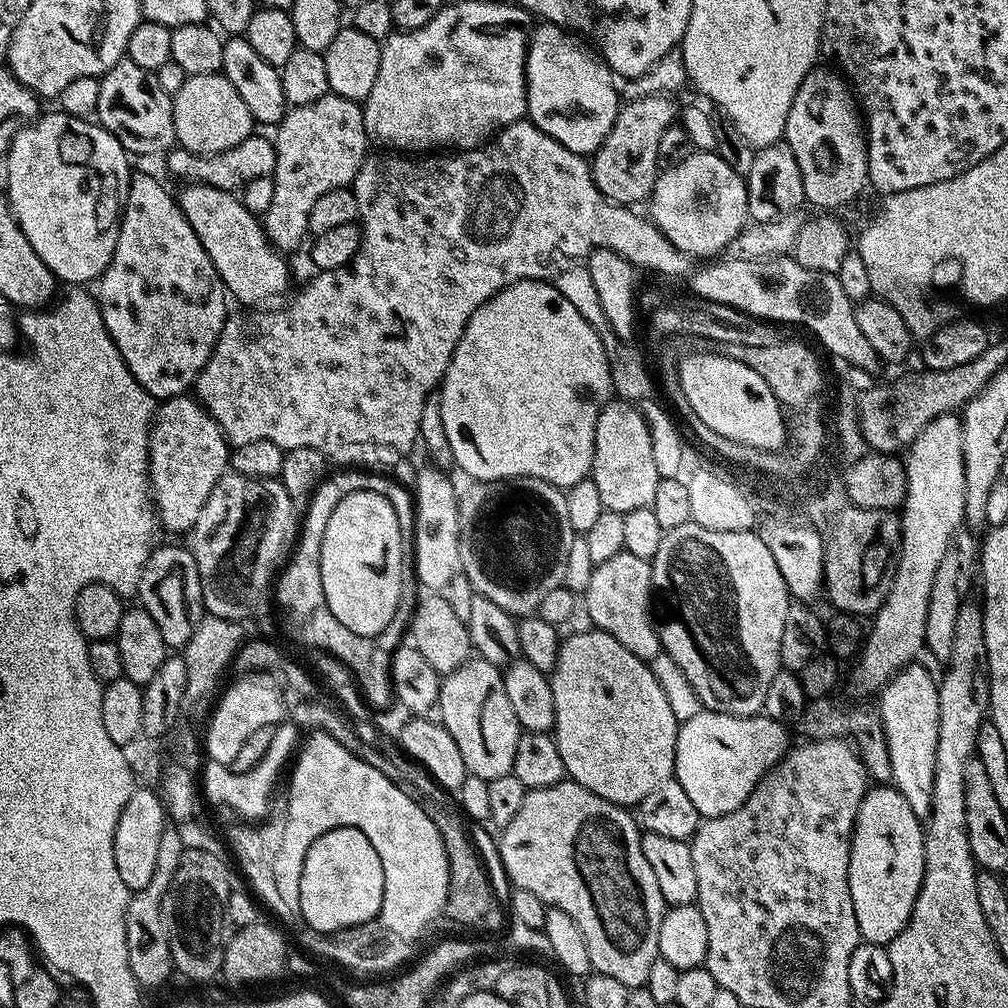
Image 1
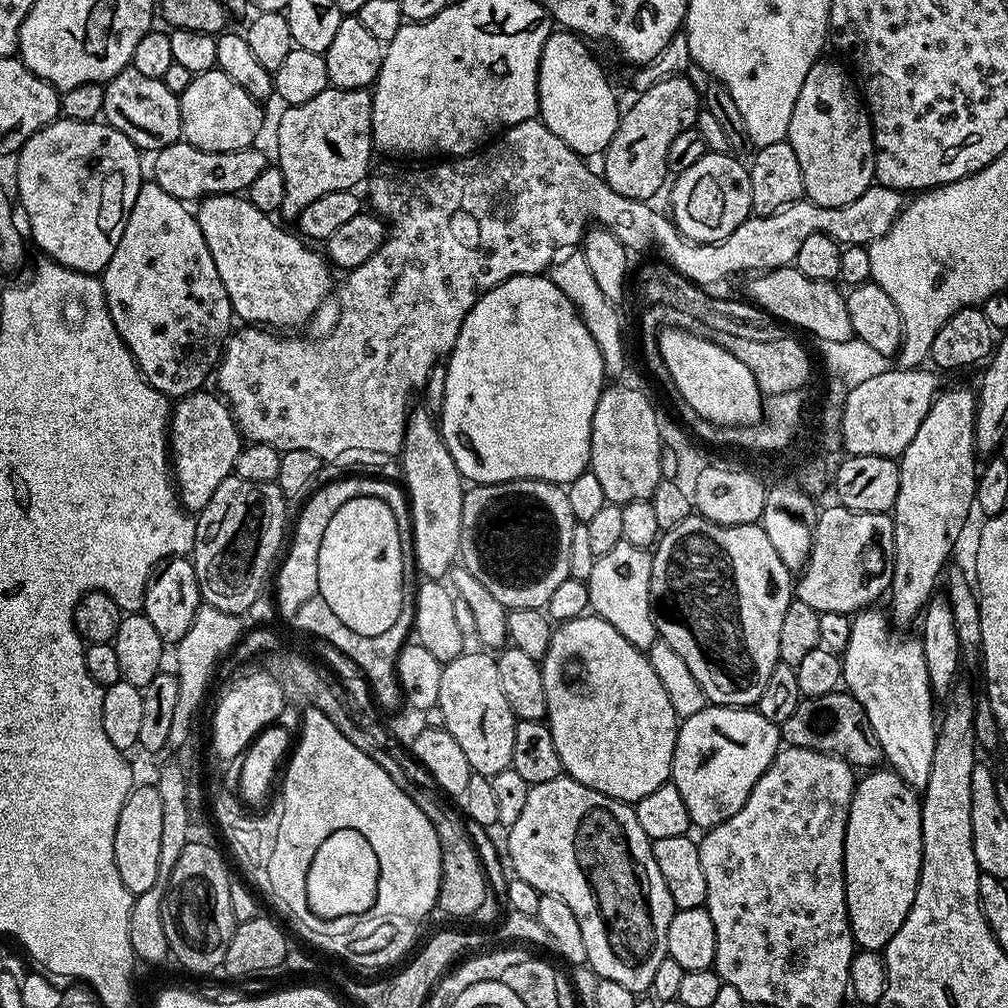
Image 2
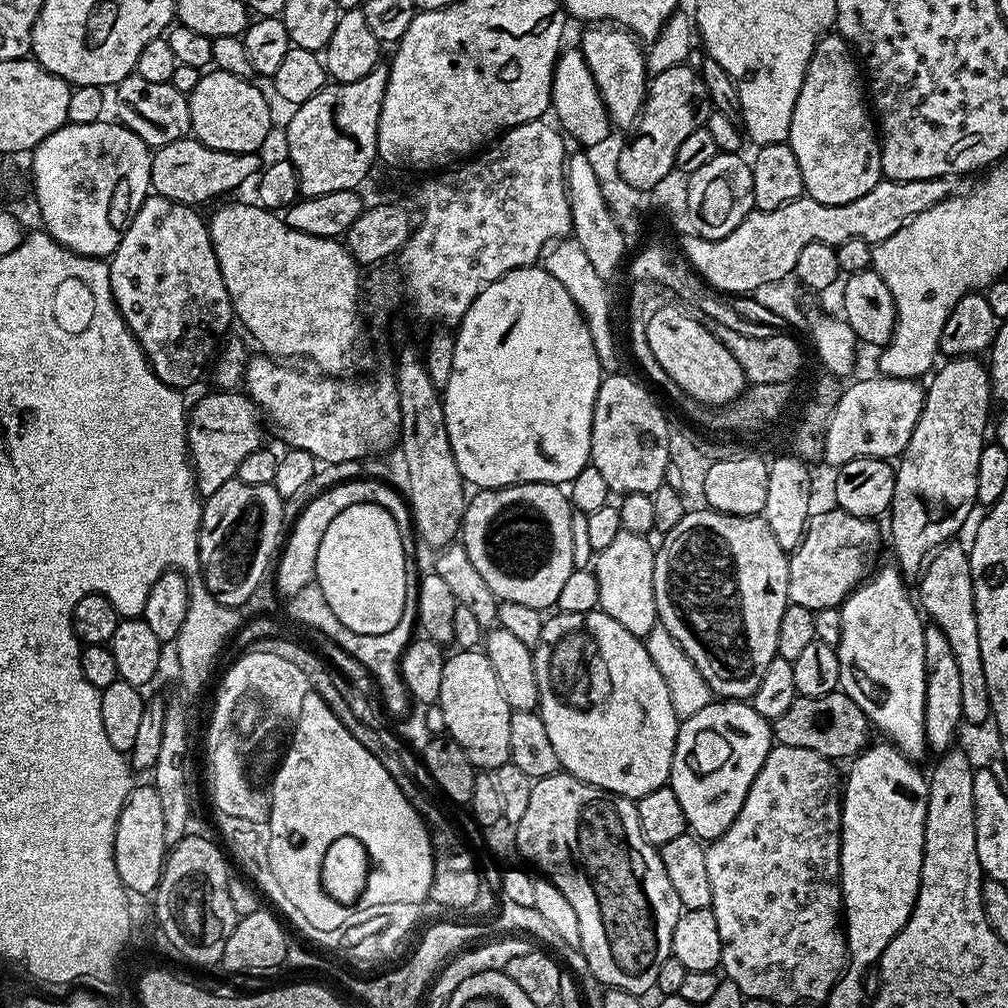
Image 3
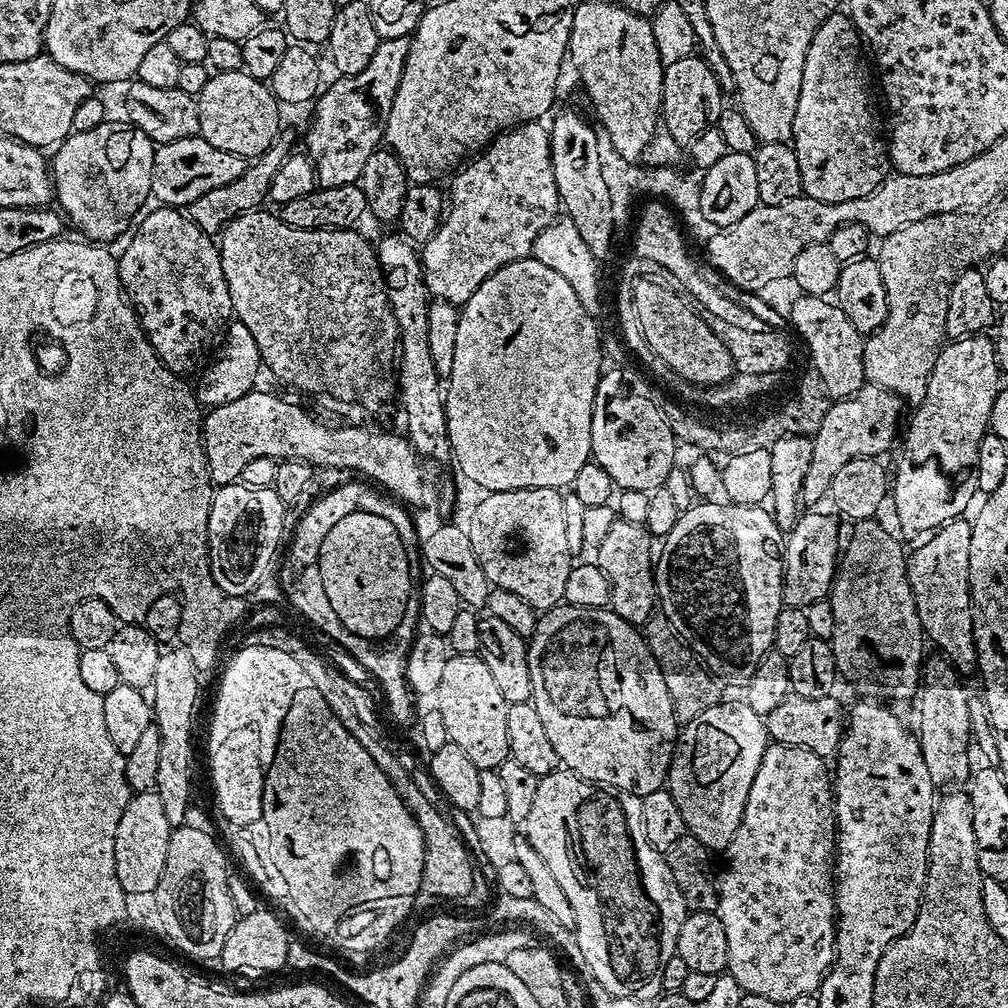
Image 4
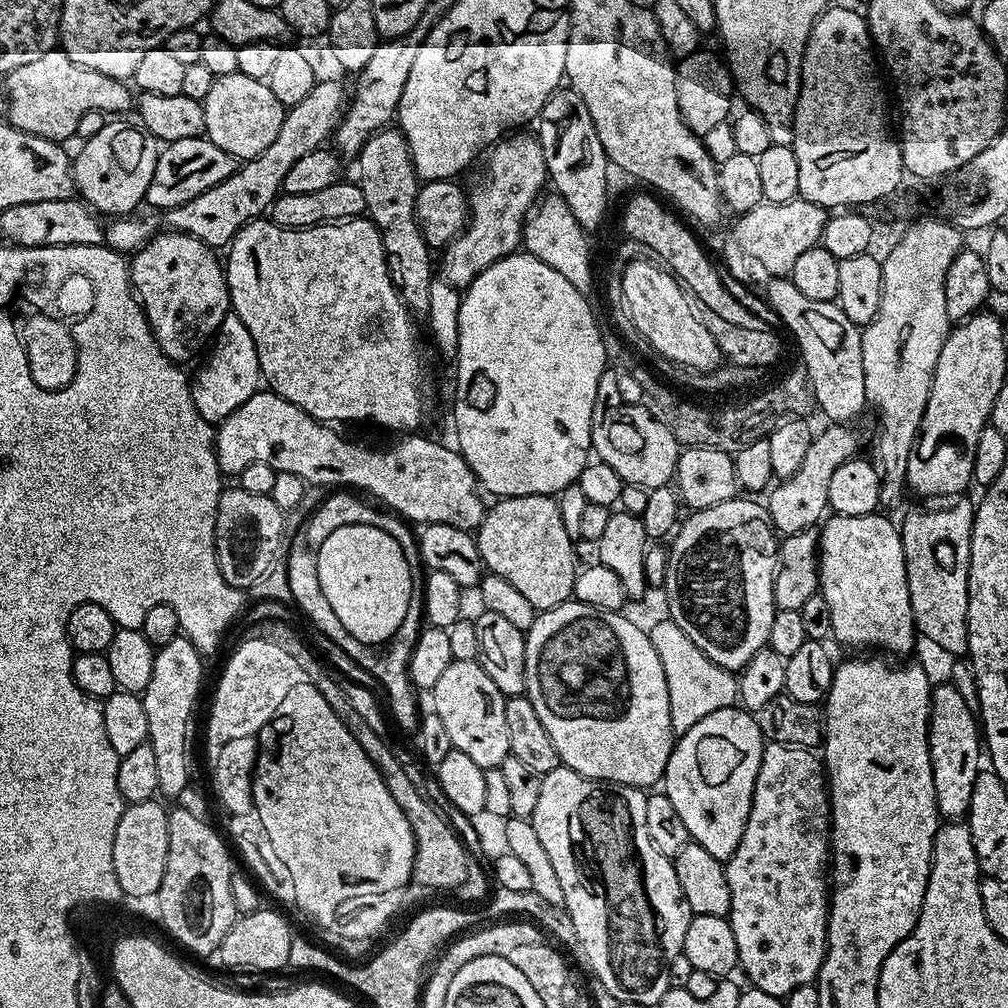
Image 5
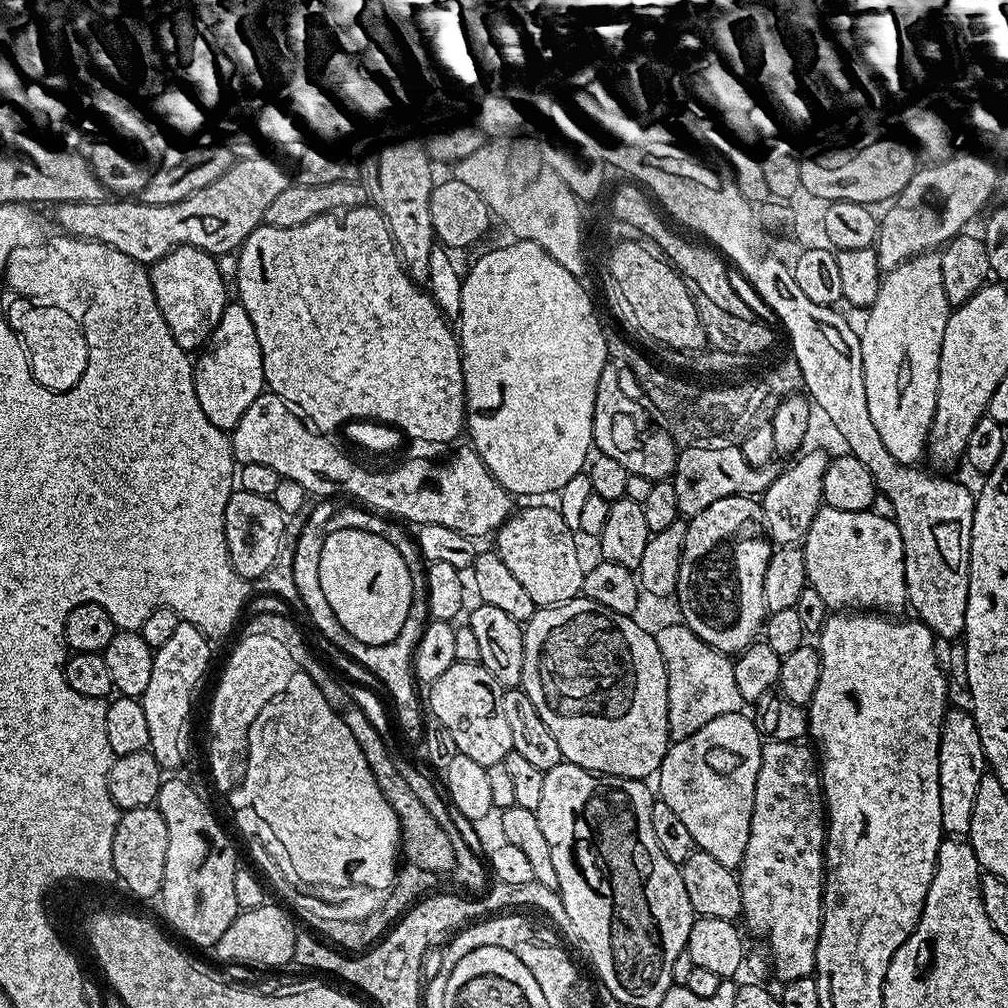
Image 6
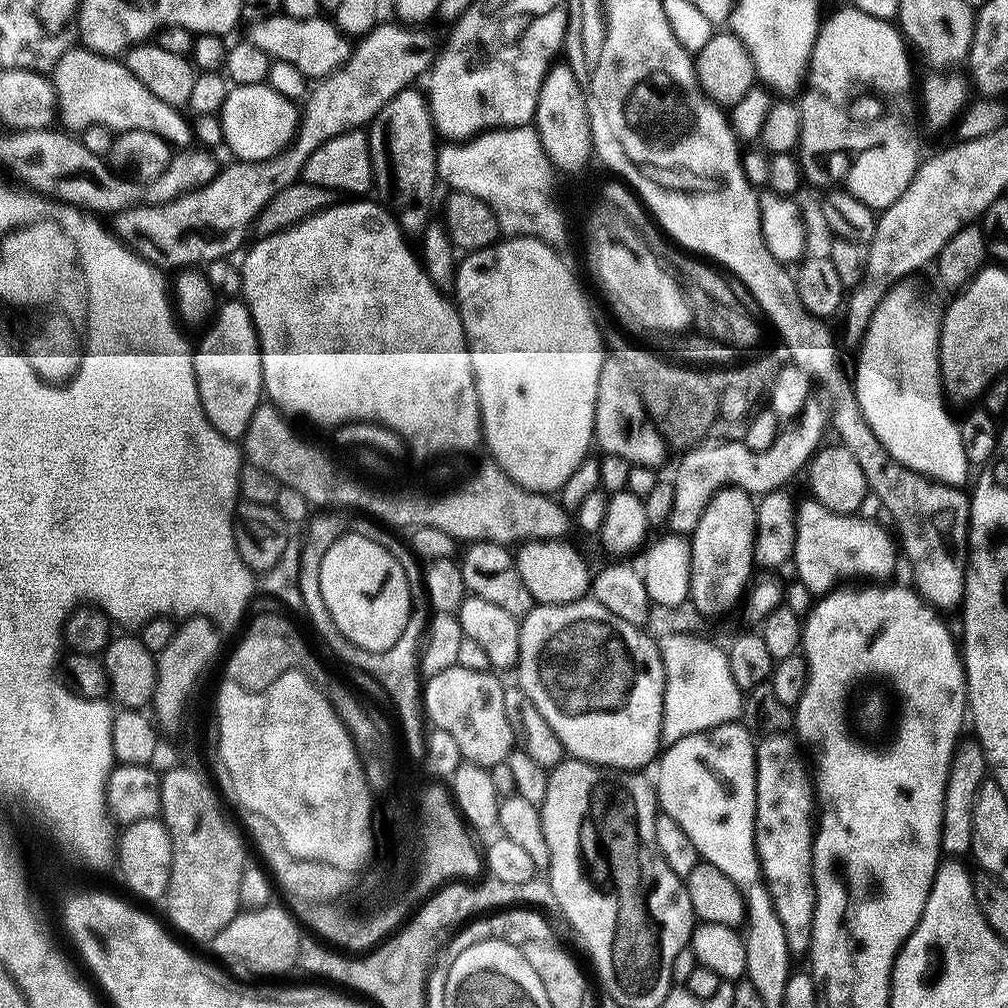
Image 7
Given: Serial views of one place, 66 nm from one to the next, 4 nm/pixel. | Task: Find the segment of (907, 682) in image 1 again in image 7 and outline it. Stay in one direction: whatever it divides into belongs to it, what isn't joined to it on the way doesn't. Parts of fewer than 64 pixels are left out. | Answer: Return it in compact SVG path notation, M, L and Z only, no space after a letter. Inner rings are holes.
M805 499L806 502L798 508L796 519L796 551L794 553L794 565L799 583L805 584L813 594L827 594L843 580L852 580L855 576L865 576L868 582L884 582L888 575L896 568L896 552L898 556L898 544L893 533L875 524L872 520L863 520L863 515L853 514L843 516L837 512L826 510L816 500Z

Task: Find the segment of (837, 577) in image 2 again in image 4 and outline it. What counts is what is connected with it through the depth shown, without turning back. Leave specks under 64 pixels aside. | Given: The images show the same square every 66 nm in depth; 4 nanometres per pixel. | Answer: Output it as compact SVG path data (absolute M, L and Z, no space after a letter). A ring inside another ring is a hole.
M810 510L807 511L810 513L806 512L797 517L796 524L789 529L782 548L785 607L805 609L831 593L832 581L835 580L842 552L839 519L835 515L832 517L816 511L820 510Z

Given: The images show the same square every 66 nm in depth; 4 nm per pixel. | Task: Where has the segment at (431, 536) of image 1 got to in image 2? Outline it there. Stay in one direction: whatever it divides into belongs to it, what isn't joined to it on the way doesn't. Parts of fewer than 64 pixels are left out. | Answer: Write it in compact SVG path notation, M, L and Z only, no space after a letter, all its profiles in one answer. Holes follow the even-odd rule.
M423 406L411 409L404 449L398 453L398 463L402 469L402 484L410 501L412 541L419 575L429 580L440 580L449 575L460 555L466 481L446 446L437 417Z

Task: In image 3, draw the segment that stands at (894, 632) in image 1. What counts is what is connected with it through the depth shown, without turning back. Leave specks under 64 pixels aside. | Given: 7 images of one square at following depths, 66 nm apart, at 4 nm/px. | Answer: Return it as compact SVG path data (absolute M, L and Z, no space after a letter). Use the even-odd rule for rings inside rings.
M954 356L935 369L926 384L918 426L914 426L914 434L895 465L892 548L896 551L895 567L908 582L919 581L932 553L955 537L952 535L977 507L978 457L986 443L984 431L990 428L988 411L994 405L992 378L985 361L980 360Z

